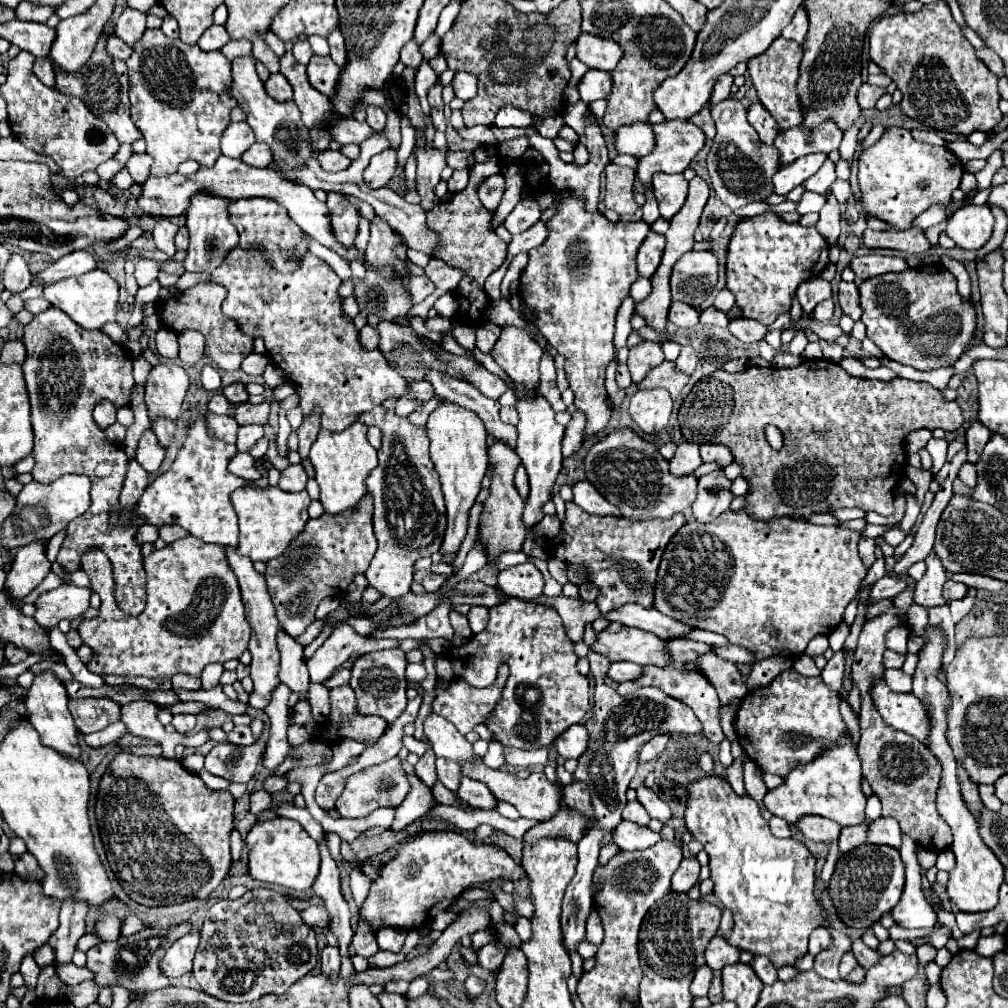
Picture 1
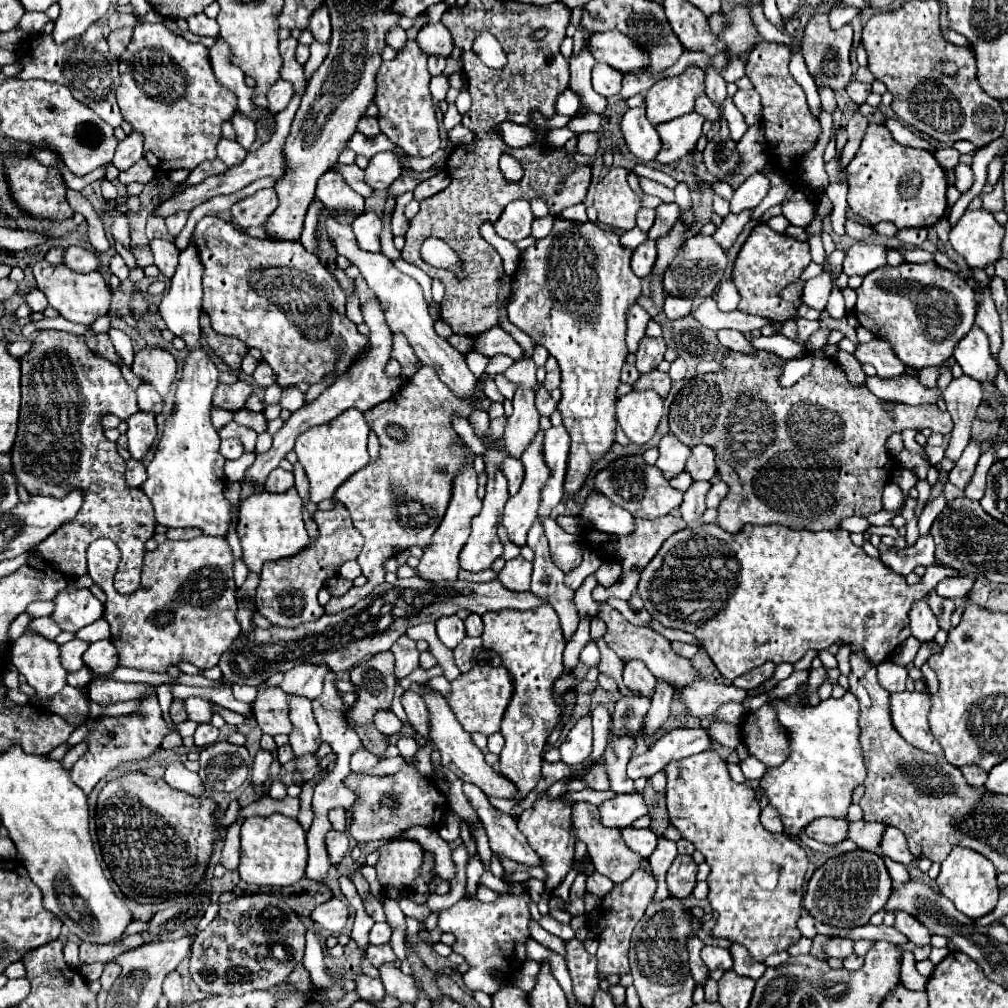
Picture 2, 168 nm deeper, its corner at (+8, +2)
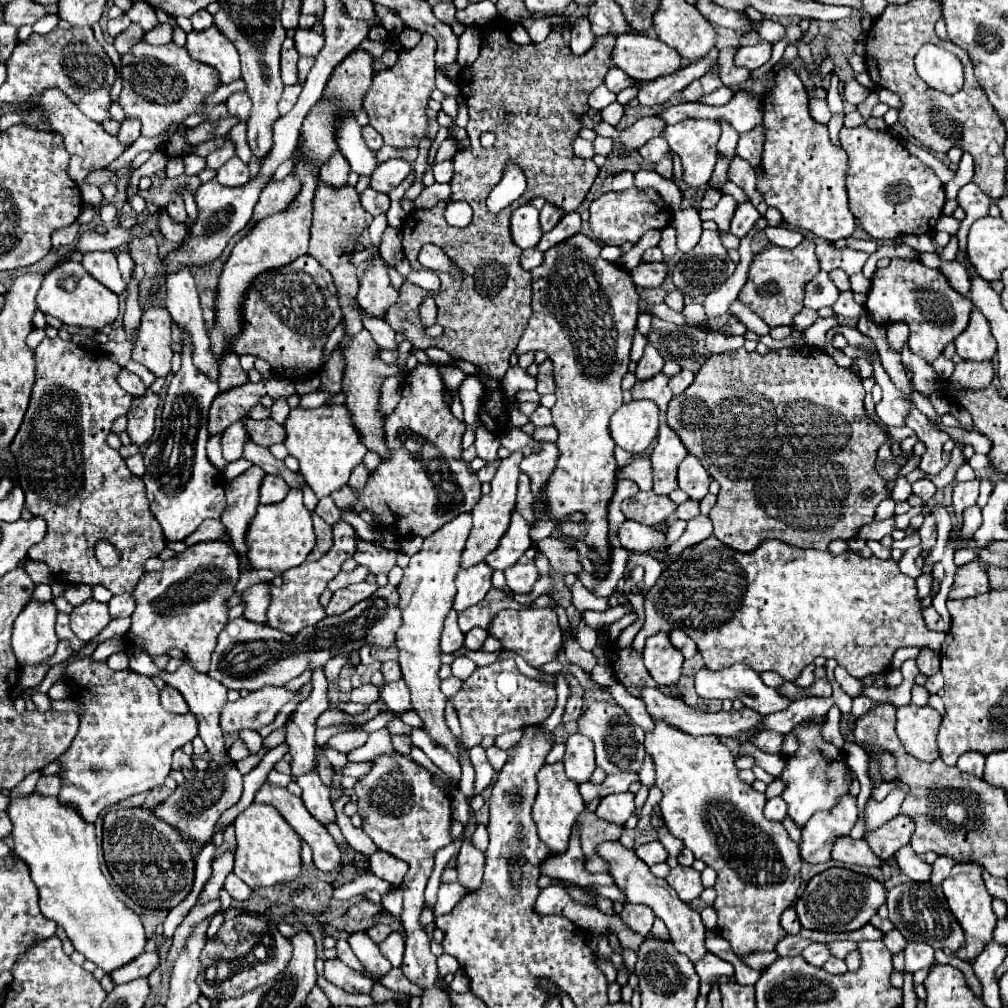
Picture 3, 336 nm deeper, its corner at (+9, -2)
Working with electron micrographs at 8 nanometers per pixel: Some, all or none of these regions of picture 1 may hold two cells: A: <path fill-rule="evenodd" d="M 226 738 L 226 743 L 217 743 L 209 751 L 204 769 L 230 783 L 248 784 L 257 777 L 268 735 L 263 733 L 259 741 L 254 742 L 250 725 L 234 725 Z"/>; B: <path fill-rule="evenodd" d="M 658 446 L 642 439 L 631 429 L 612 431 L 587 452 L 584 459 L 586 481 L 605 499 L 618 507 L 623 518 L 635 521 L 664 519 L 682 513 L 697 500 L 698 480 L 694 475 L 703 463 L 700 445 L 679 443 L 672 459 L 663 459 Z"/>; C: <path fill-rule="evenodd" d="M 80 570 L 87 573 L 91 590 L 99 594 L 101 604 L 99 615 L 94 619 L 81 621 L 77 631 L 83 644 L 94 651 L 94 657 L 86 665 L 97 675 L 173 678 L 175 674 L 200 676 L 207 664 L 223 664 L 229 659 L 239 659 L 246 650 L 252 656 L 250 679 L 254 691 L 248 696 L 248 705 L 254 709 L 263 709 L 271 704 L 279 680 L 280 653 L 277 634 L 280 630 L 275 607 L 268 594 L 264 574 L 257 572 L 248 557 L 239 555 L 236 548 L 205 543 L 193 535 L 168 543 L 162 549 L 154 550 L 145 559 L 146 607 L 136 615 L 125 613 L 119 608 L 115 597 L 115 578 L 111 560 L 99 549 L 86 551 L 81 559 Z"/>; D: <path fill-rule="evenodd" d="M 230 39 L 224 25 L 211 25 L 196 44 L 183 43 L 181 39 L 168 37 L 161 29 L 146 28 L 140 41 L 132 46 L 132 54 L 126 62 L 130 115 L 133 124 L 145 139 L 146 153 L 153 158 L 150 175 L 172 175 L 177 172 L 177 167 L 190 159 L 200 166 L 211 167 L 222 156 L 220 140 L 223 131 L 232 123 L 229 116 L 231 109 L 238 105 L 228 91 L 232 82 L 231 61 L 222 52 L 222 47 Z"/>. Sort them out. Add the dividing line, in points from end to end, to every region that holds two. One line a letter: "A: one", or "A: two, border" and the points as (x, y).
A: two, border (227, 742), (239, 745), (254, 743)
B: two, border (669, 461), (668, 470), (672, 474), (677, 476), (693, 475)
C: two, border (226, 546), (226, 559), (238, 582), (243, 610), (250, 631), (247, 640), (248, 649)
D: two, border (196, 43), (203, 50), (221, 50)

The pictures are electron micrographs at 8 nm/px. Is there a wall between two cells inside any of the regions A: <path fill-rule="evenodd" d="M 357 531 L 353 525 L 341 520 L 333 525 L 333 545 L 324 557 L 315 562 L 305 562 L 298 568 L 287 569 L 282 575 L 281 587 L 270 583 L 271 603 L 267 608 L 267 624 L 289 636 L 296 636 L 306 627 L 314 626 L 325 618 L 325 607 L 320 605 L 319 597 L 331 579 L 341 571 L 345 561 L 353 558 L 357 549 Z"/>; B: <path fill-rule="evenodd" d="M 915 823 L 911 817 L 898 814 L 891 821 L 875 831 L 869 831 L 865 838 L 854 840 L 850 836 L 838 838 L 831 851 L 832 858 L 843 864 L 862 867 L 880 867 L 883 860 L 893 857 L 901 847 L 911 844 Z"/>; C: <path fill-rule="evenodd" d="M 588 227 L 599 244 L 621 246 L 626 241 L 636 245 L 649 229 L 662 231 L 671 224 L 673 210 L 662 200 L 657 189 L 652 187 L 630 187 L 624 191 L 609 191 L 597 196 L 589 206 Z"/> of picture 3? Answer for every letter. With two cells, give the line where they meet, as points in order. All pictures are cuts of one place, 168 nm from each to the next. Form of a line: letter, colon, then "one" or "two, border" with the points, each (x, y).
A: one
B: two, border (865, 838), (869, 847), (883, 859)
C: one

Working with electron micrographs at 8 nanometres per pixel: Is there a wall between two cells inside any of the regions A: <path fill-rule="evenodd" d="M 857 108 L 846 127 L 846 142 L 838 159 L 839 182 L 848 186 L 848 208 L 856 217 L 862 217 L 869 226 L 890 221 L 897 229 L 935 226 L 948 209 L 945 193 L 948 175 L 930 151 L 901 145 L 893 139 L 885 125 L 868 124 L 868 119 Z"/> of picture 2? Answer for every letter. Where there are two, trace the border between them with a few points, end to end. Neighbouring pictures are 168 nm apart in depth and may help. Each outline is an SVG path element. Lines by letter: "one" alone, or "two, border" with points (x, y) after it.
A: two, border (868, 124), (858, 148), (846, 167), (847, 184)

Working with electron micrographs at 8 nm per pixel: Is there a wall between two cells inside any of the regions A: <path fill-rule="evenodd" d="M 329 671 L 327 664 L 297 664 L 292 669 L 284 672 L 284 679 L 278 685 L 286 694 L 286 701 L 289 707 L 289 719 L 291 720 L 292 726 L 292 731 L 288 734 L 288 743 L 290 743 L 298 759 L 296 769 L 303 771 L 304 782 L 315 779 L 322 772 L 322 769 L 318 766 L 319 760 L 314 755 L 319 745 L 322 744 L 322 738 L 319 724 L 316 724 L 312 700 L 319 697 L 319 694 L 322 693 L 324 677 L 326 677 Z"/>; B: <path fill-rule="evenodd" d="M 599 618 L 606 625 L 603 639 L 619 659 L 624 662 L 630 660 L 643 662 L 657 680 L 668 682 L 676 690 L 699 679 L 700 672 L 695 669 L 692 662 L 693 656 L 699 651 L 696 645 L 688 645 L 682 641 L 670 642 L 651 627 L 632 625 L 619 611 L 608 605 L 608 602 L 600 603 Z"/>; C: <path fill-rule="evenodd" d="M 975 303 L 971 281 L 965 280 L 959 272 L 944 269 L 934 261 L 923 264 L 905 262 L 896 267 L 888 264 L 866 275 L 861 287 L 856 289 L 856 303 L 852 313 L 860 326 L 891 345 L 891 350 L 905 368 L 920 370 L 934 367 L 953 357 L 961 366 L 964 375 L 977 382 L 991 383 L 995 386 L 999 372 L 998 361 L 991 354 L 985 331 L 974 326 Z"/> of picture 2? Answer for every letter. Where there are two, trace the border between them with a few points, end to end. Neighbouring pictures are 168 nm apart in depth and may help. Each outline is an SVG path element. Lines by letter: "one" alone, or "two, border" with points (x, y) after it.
A: two, border (286, 694), (291, 692), (294, 695), (306, 696), (311, 700)
B: two, border (671, 642), (671, 648), (678, 655), (685, 656), (691, 660)
C: two, border (973, 325), (954, 347), (952, 356)

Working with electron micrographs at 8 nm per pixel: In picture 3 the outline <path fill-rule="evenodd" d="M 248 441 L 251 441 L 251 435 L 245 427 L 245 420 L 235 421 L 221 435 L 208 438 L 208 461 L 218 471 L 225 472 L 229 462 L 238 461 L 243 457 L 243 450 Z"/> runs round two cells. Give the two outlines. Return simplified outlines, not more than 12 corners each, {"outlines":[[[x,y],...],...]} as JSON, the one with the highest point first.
{"outlines":[[[245,420],[229,425],[221,434],[224,459],[243,457],[251,441]],[[221,435],[208,438],[207,456],[218,471],[225,472],[229,461],[221,451]]]}

